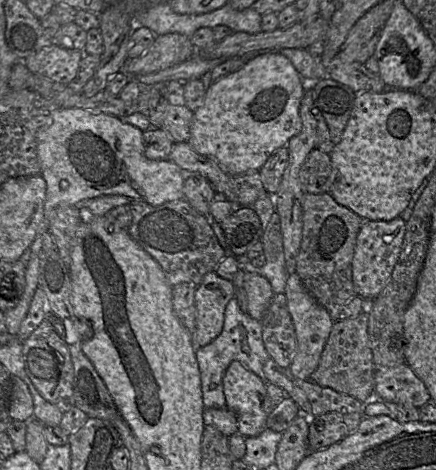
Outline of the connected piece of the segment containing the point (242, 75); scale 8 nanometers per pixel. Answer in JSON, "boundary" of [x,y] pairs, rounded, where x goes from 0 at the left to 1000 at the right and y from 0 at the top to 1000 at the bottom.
{"boundary":[[[640,109],[596,111],[546,151],[486,174],[472,189],[466,223],[443,238],[433,309],[456,328],[498,345],[525,370],[594,364],[615,334],[693,277],[688,223],[697,204],[697,170],[667,130]]]}

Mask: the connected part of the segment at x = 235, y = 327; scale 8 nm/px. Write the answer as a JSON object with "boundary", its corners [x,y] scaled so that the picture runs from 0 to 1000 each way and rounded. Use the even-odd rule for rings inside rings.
{"boundary":[[[539,632],[518,651],[511,700],[502,715],[466,738],[450,738],[447,757],[459,789],[463,851],[470,868],[518,866],[509,809],[532,768],[553,770],[594,804],[610,811],[603,779],[619,757],[601,721],[601,685],[555,664]]]}

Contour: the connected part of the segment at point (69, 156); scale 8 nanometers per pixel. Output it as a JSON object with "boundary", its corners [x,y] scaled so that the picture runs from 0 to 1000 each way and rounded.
{"boundary":[[[135,230],[115,245],[115,257],[87,281],[85,328],[94,357],[92,372],[106,387],[106,421],[99,449],[96,485],[69,523],[69,549],[60,562],[57,611],[41,647],[9,664],[11,694],[28,717],[37,717],[50,683],[57,679],[71,638],[87,609],[89,536],[96,502],[112,494],[112,455],[133,438],[174,438],[197,426],[243,415],[282,415],[305,428],[326,428],[346,438],[422,421],[424,366],[399,345],[344,340],[333,328],[330,283],[314,270],[278,257],[273,249],[239,240],[209,243],[186,230]]]}

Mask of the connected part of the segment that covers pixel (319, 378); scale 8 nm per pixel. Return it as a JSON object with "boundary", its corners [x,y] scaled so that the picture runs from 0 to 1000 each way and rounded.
{"boundary":[[[842,666],[789,681],[768,683],[732,774],[713,798],[713,809],[773,834],[803,840],[833,857],[860,843],[860,774],[844,713]]]}

